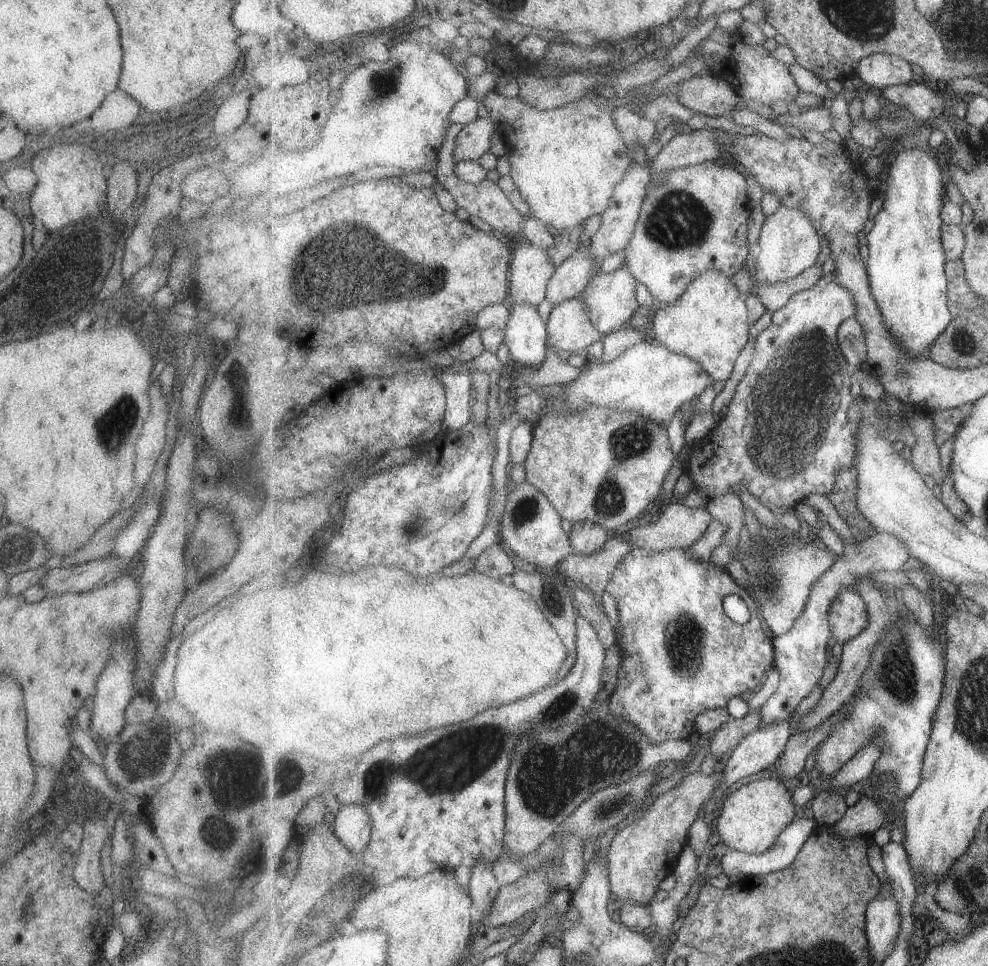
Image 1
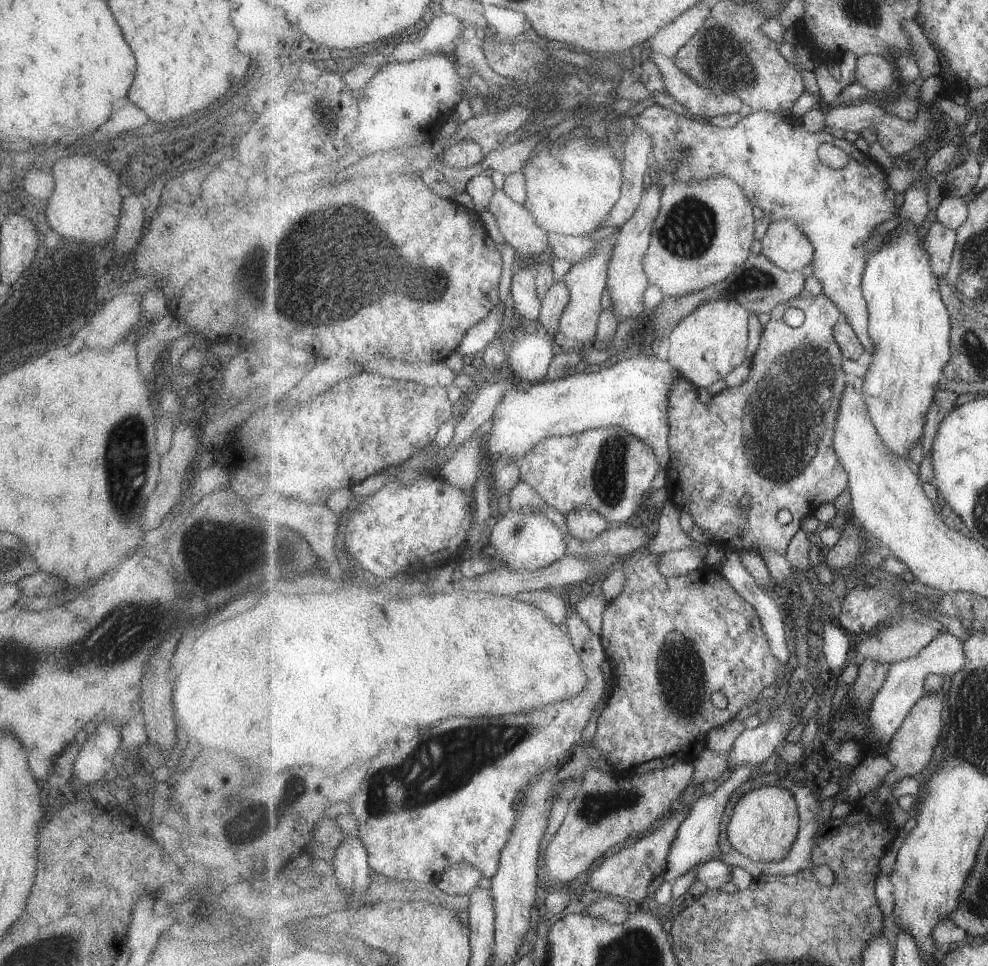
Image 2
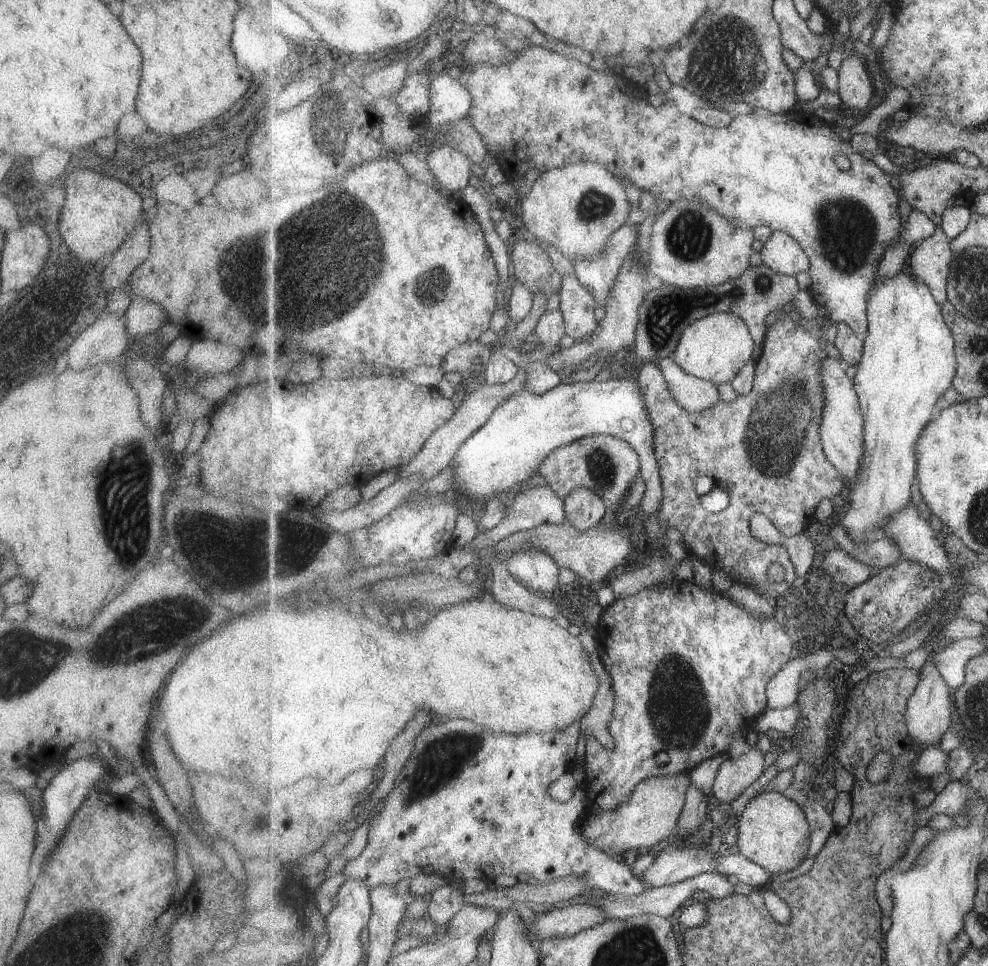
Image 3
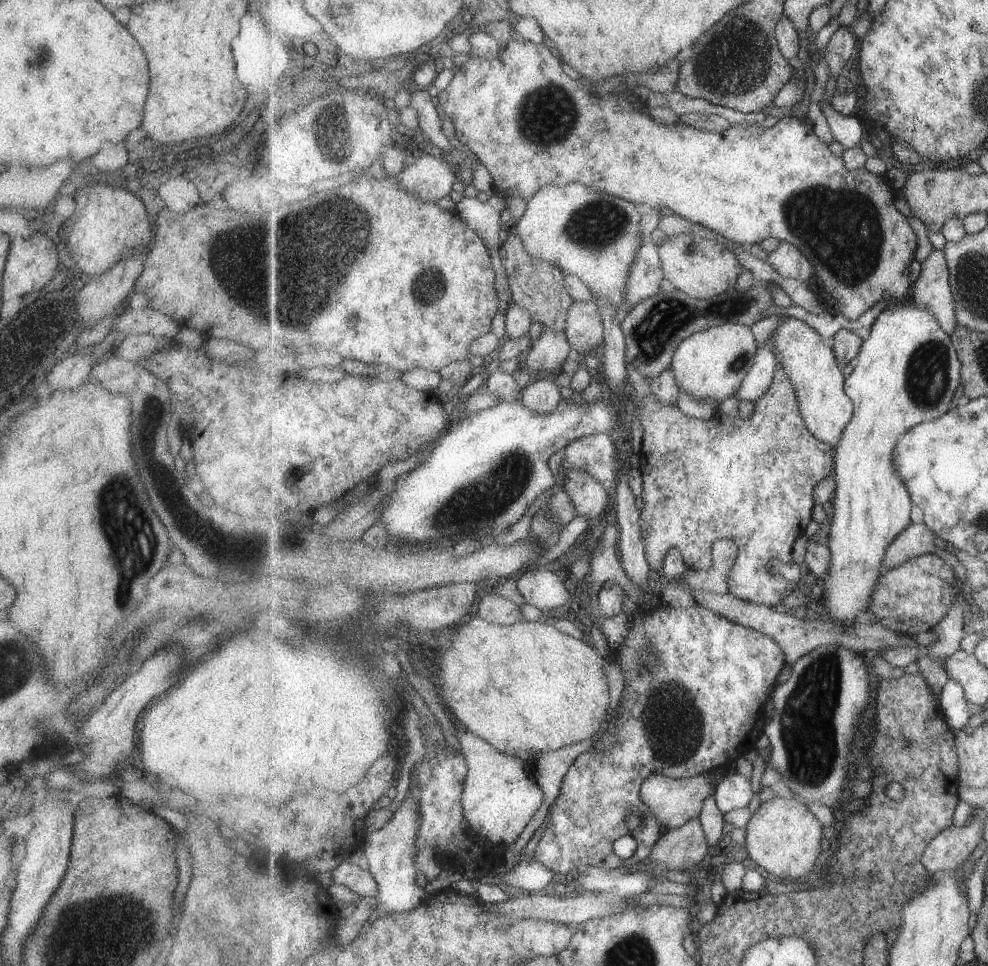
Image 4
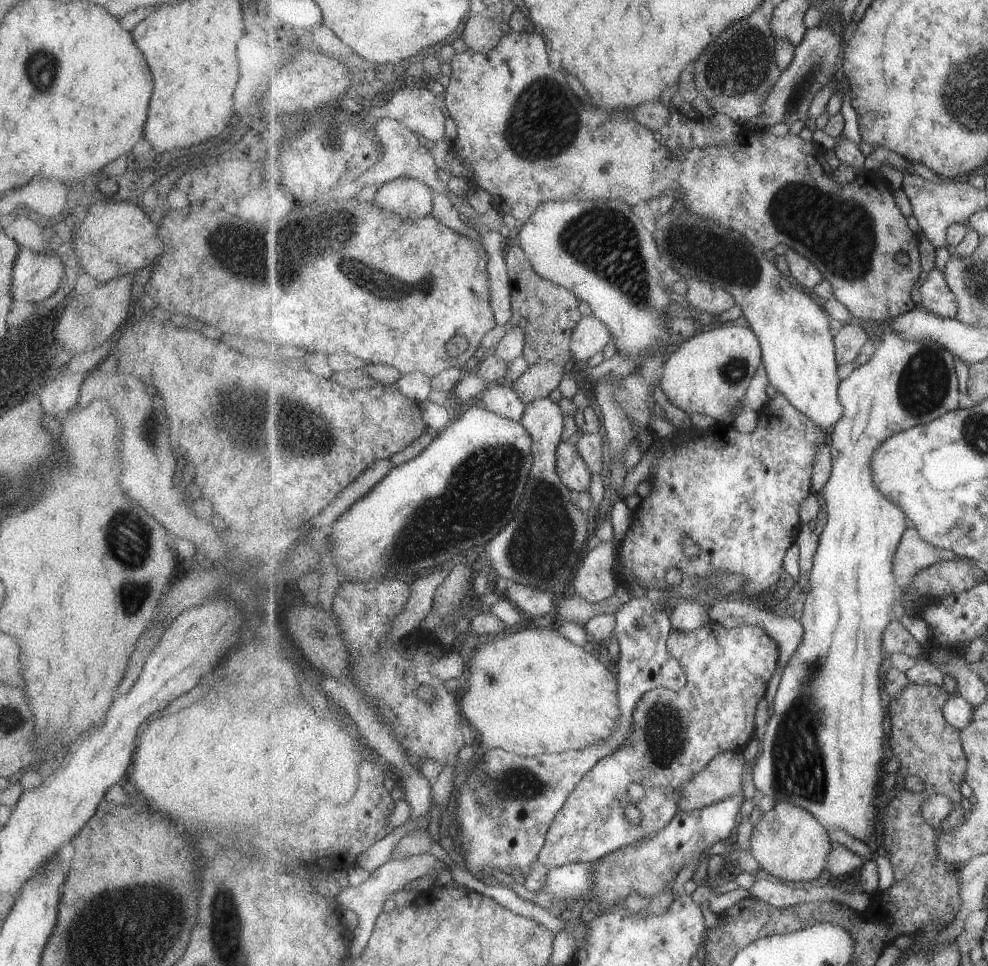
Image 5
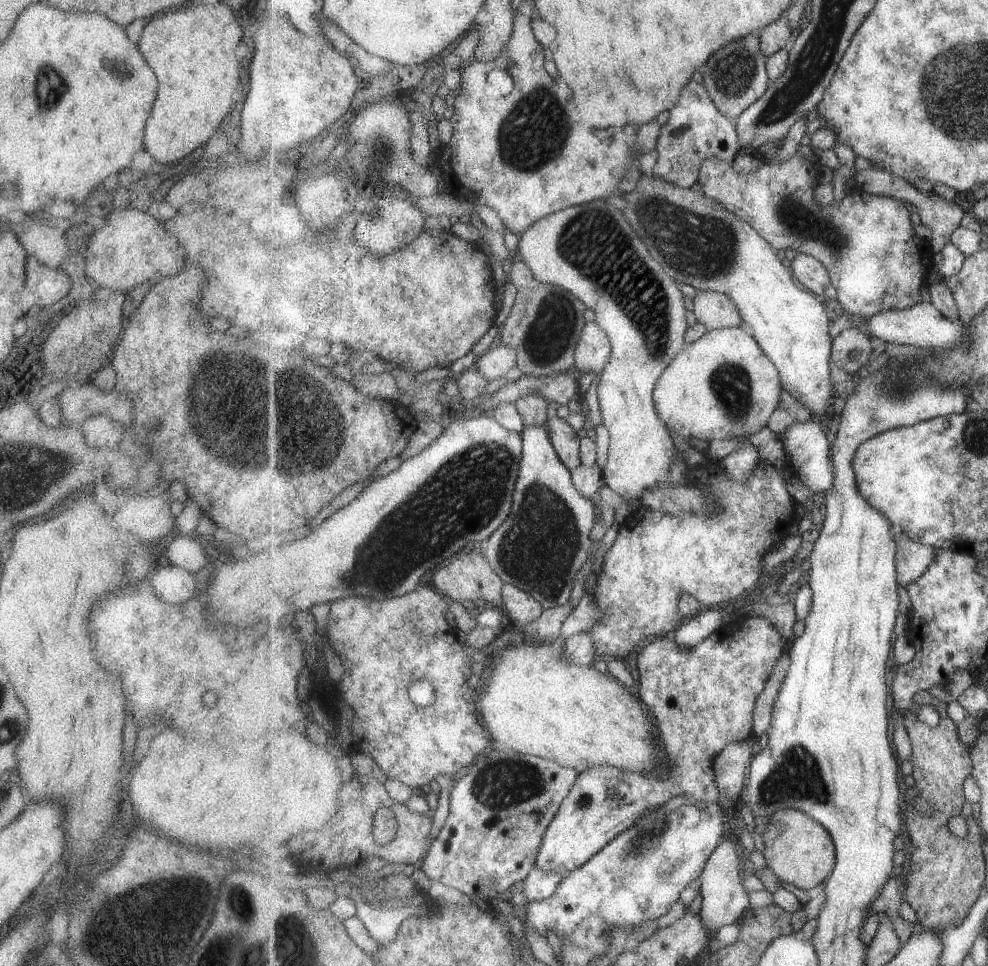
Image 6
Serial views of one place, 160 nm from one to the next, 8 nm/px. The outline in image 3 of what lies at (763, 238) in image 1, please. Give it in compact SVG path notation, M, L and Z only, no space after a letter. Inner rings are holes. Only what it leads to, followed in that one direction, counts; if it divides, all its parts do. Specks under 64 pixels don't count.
M783 231L772 232L761 253L765 264L776 273L795 276L810 270L810 256L795 237Z

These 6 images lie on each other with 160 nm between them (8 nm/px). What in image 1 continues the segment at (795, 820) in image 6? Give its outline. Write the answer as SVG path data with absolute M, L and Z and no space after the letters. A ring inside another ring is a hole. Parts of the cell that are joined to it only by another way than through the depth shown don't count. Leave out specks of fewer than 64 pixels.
M778 779L751 781L730 792L720 805L717 826L722 844L729 850L743 851L754 855L769 851L778 842L779 835L794 822L797 808L793 804L793 795L789 788Z

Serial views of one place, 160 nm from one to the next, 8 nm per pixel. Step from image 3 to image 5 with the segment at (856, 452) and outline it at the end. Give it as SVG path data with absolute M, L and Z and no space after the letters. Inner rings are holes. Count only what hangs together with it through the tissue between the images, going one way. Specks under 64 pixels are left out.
M666 209L656 223L651 226L658 244L663 263L679 272L685 280L700 280L724 288L734 294L742 316L755 331L762 344L765 370L768 380L778 393L783 393L803 414L814 420L823 430L835 426L844 415L840 399L840 384L837 378L836 342L831 334L829 314L825 311L820 298L797 285L791 278L779 272L763 249L756 247L739 231L707 217L700 217L687 209L673 214Z

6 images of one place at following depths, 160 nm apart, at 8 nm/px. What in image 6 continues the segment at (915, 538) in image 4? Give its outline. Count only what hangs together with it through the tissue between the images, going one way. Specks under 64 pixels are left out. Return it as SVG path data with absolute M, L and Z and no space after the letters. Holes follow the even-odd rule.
M903 532L895 534L894 539L898 546L896 554L898 581L900 585L908 588L908 585L926 573L927 568L933 563L937 549L914 541Z

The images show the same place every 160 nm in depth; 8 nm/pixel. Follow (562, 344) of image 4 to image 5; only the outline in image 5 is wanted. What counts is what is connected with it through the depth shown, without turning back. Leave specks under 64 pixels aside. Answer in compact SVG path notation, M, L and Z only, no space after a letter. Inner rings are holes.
M553 361L530 365L529 370L515 384L512 384L512 388L525 404L547 397L559 386L566 367Z

